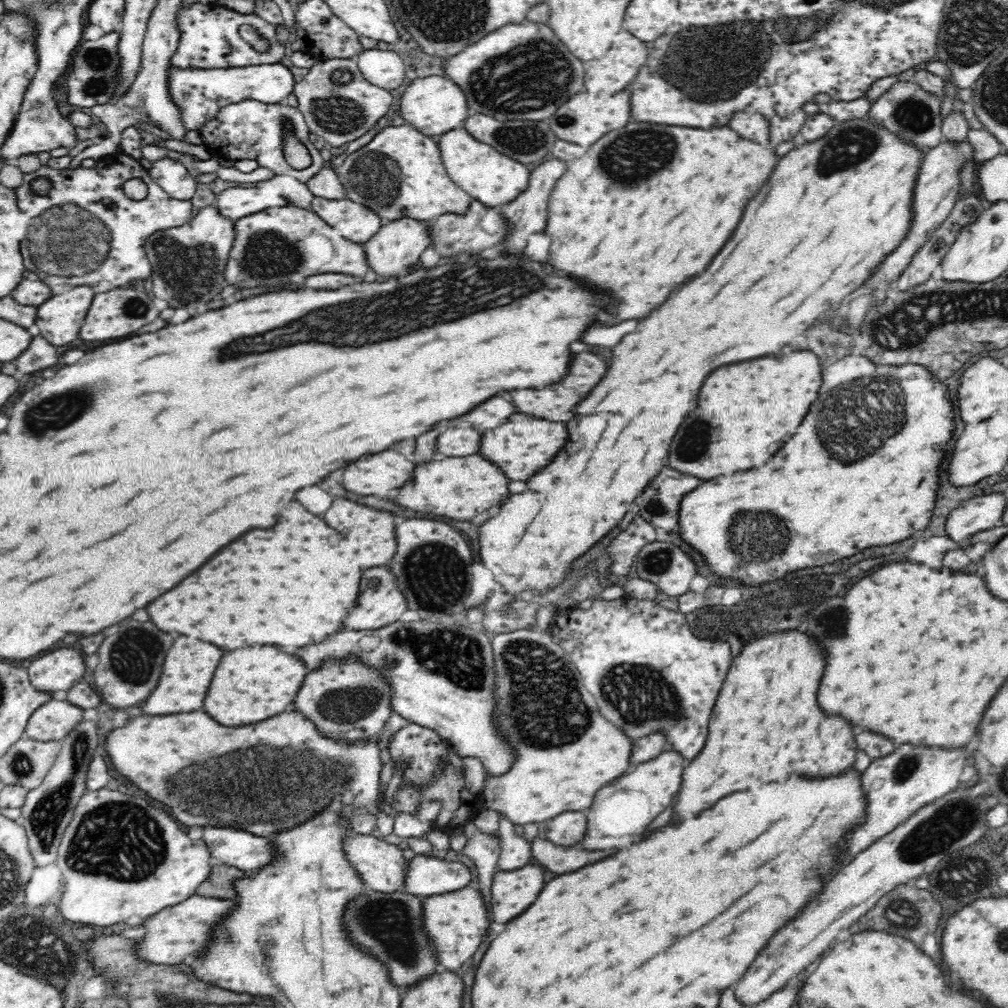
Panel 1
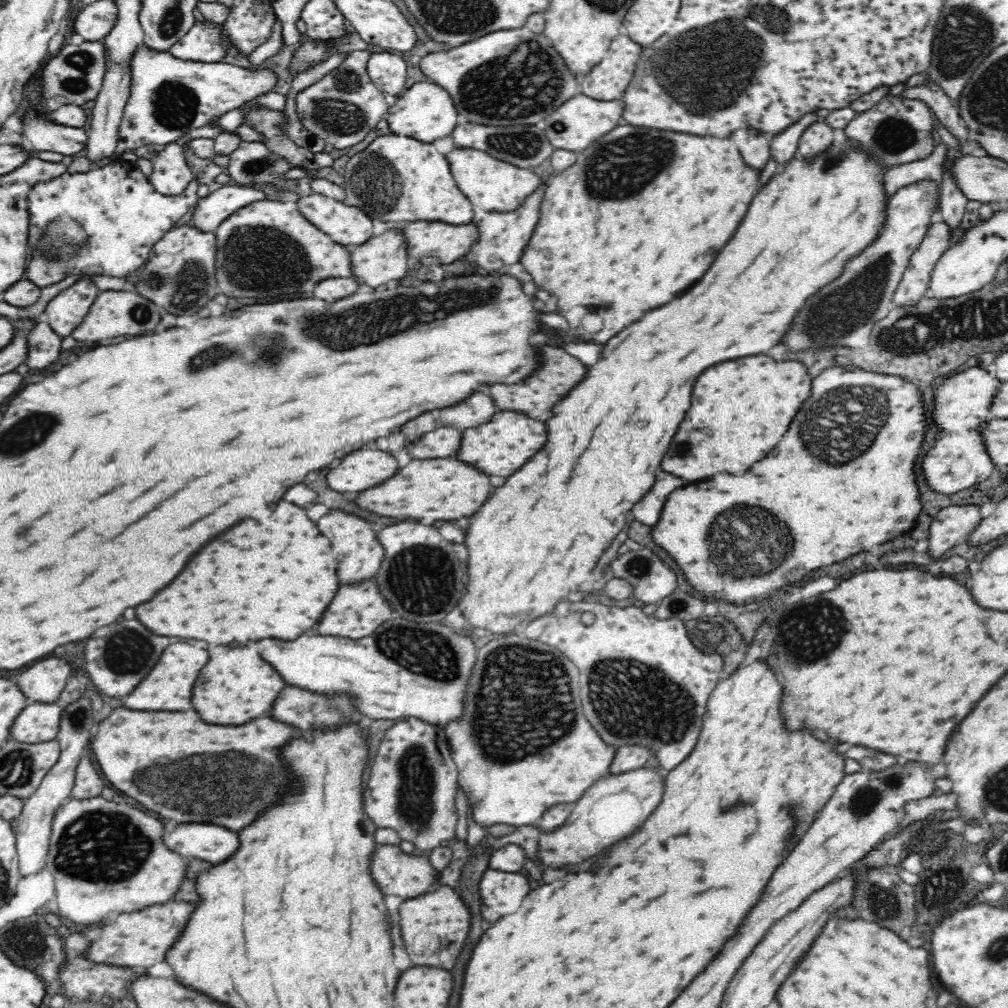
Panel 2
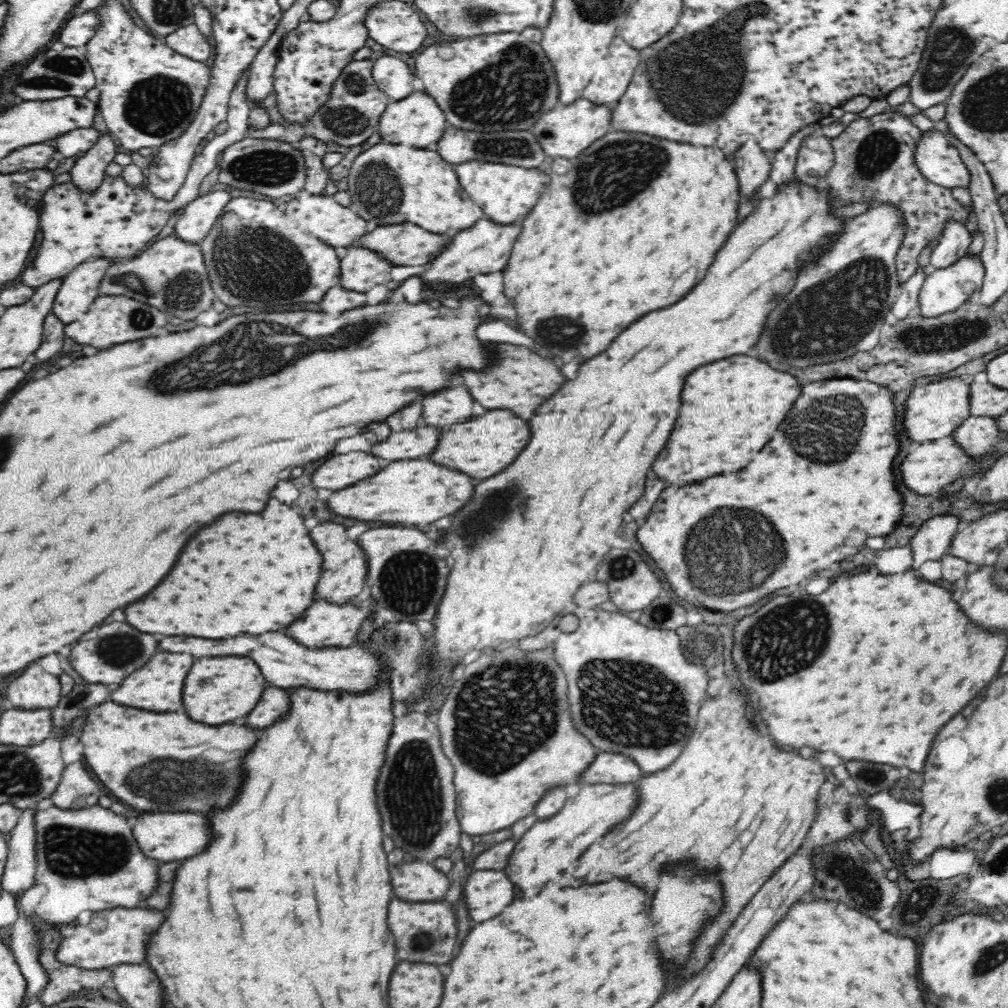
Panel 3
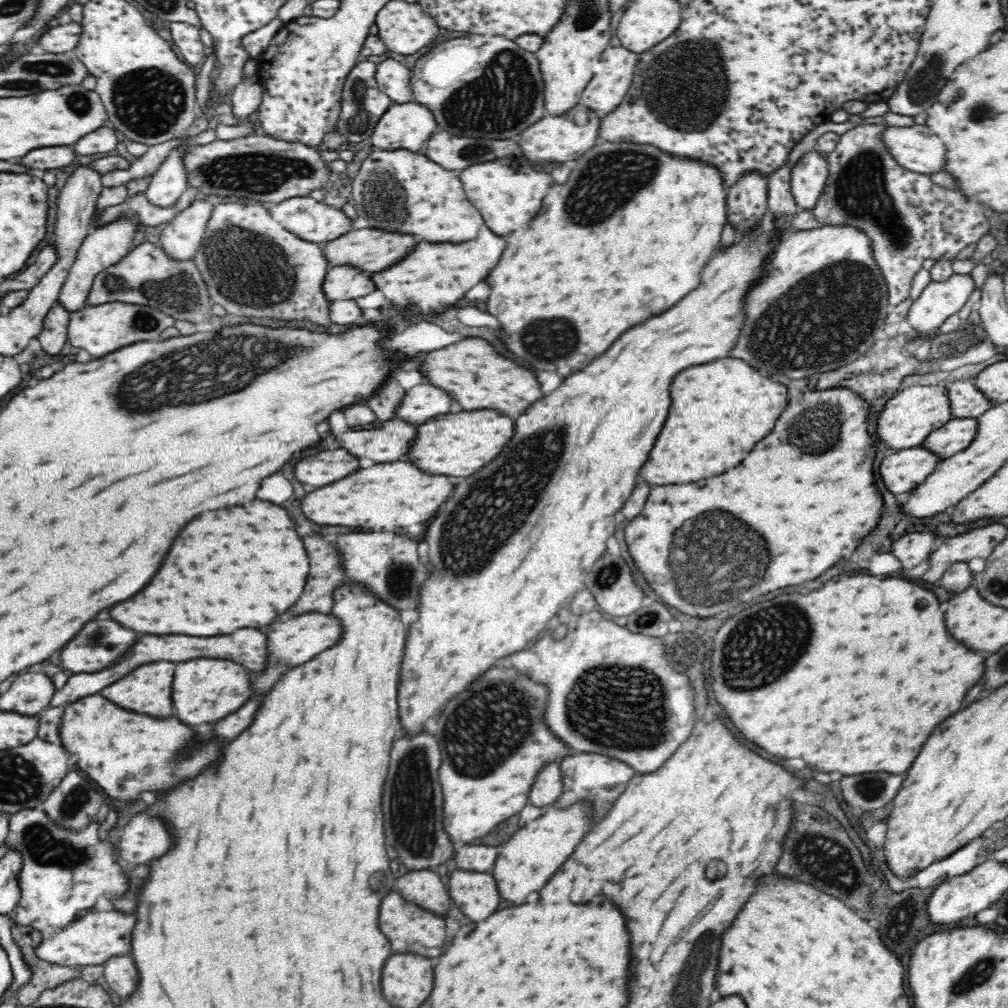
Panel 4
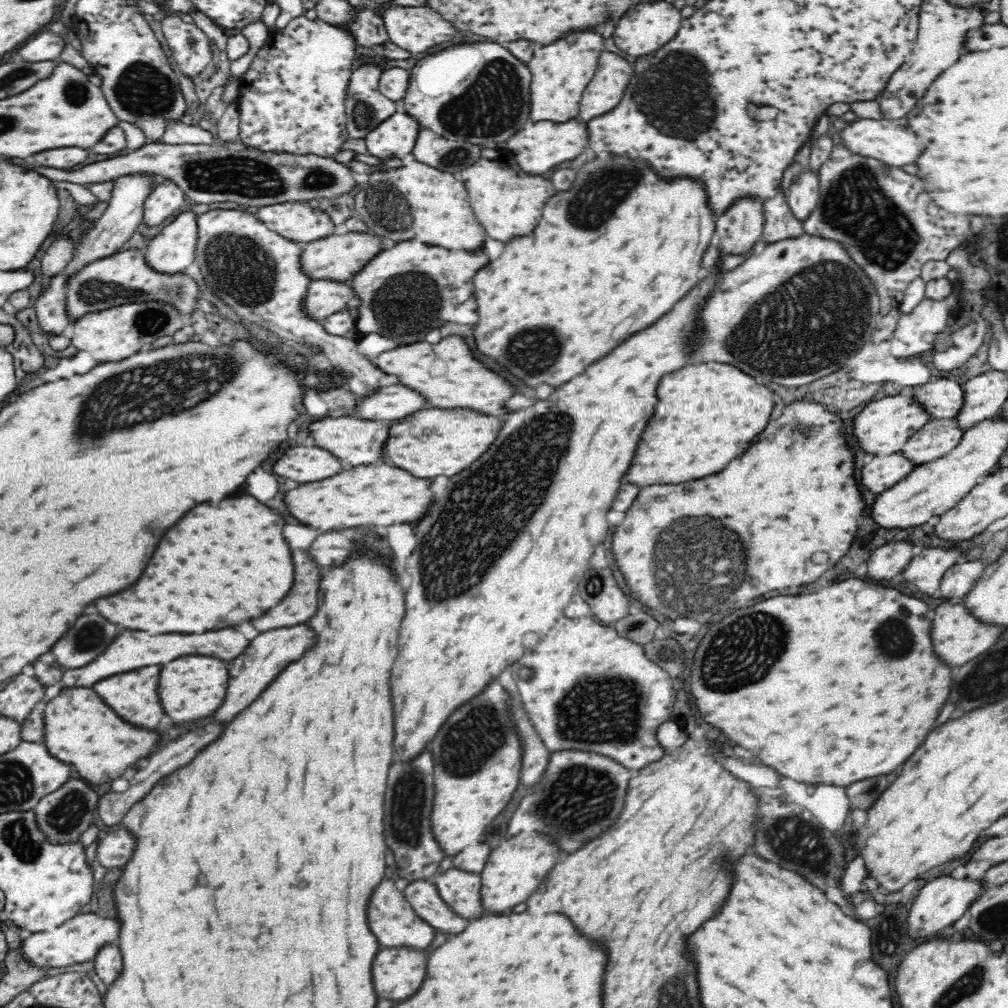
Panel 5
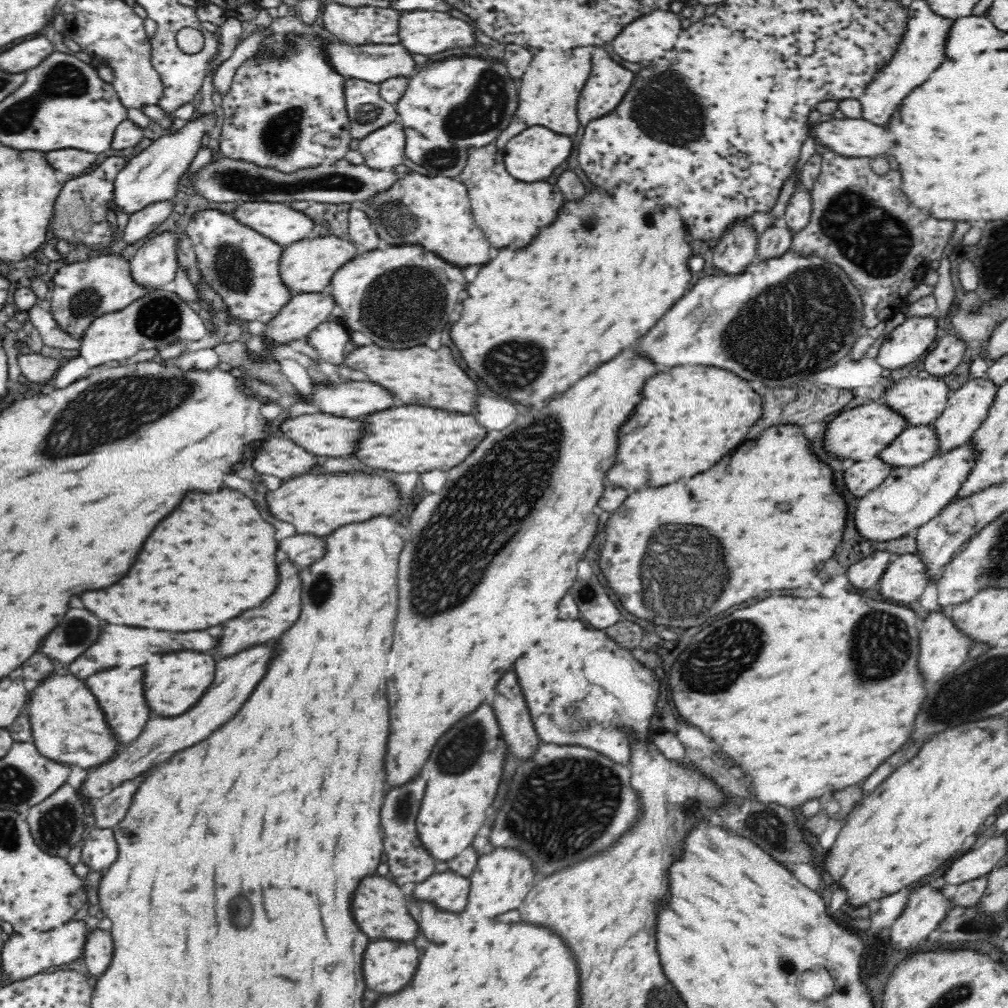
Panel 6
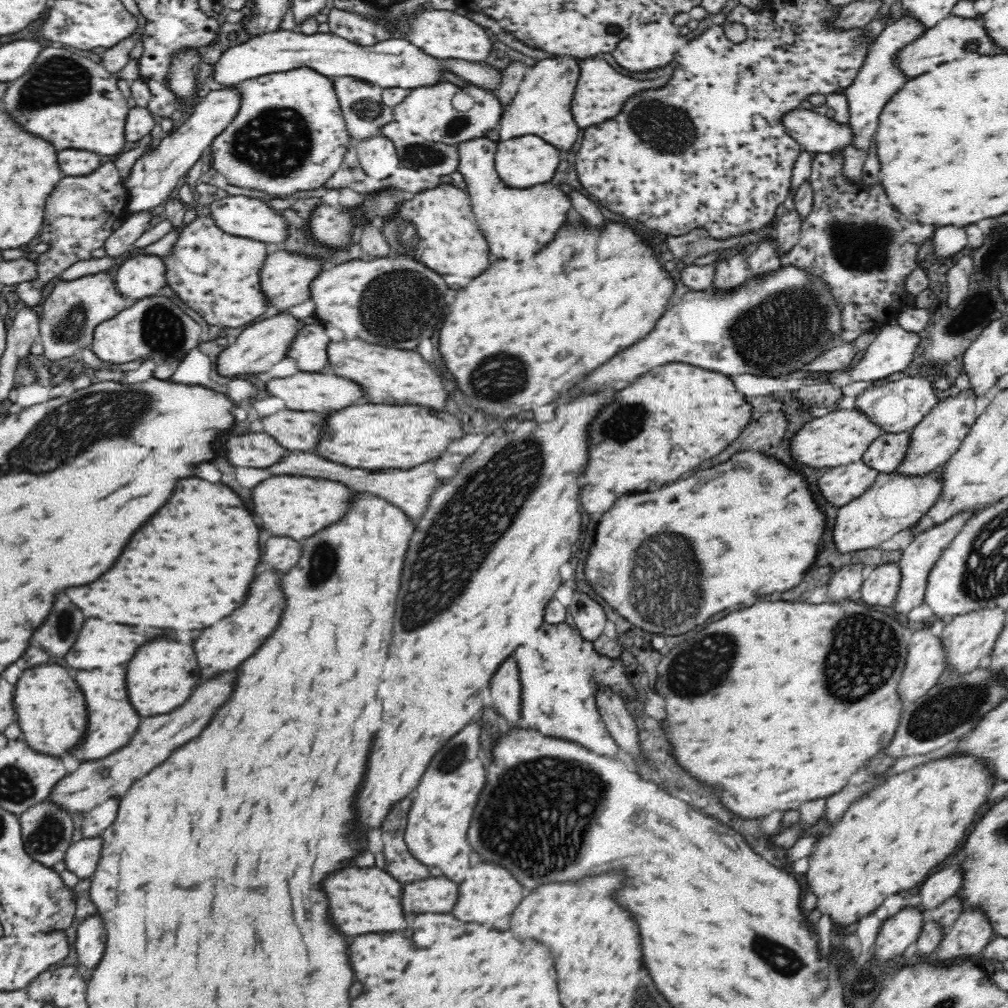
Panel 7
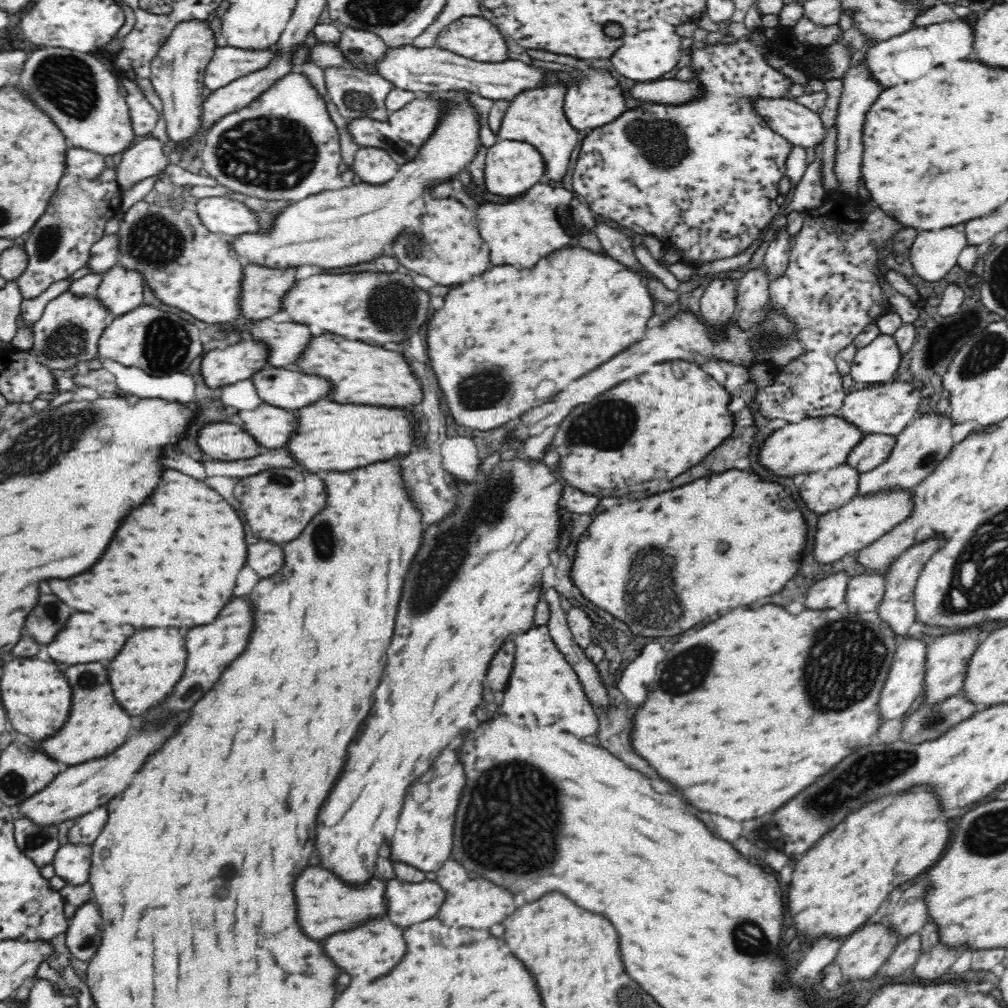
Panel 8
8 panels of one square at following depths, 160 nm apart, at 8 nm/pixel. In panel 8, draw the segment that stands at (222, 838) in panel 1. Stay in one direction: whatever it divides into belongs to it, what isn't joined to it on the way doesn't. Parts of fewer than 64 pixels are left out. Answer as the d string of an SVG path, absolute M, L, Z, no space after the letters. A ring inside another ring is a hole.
M67 842L59 848L50 862L54 875L70 885L81 885L88 882L91 855L91 845L74 845Z

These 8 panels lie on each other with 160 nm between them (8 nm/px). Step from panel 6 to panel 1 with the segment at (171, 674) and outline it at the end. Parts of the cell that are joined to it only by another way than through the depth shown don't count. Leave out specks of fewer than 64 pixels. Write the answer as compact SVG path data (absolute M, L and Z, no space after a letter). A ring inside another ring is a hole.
M248 646L234 652L226 652L206 692L204 710L224 726L244 726L266 720L288 708L306 675L306 666L298 658L280 652L272 646Z

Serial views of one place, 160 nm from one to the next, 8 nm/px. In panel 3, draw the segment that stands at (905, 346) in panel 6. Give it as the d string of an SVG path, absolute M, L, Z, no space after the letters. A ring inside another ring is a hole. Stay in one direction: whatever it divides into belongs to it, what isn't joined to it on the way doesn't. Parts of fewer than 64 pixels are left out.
M967 255L948 268L934 270L932 274L926 276L918 296L920 316L938 318L942 314L958 311L974 292L980 292L984 276L985 269L979 258L969 258Z

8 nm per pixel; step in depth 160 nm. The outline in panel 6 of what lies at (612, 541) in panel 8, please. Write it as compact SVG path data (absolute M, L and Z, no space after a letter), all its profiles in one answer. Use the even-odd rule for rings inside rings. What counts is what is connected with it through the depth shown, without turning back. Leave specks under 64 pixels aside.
M796 425L772 426L756 440L738 446L736 452L702 476L630 494L605 524L606 540L598 567L620 604L636 618L662 626L692 628L732 606L758 598L760 592L808 584L822 570L822 564L834 556L846 516L842 492L834 486L830 468L814 455L806 435Z

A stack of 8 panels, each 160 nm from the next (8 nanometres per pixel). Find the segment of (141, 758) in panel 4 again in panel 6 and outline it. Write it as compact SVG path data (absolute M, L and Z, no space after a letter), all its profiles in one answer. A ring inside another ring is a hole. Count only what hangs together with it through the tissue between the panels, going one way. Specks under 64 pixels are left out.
M72 674L48 676L48 680L42 680L42 684L38 684L34 692L28 694L28 698L31 732L42 756L54 758L59 763L75 764L80 768L94 768L122 750L122 744L118 744L112 736L94 694Z

